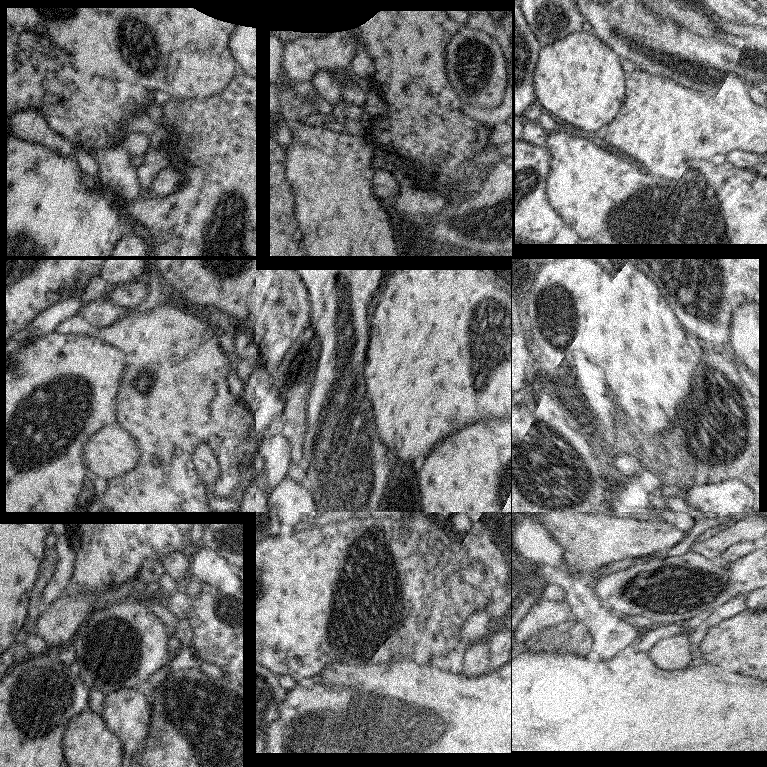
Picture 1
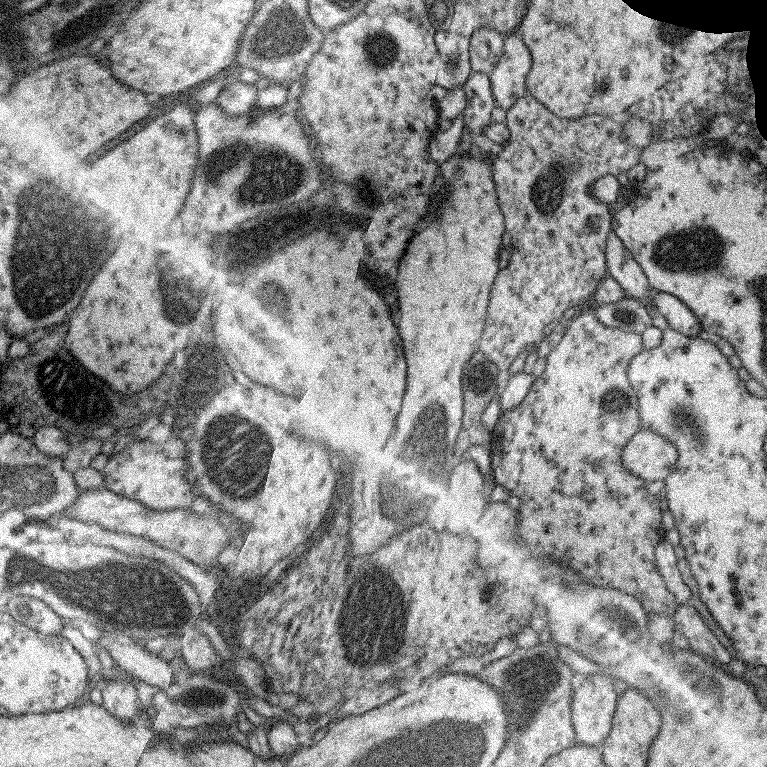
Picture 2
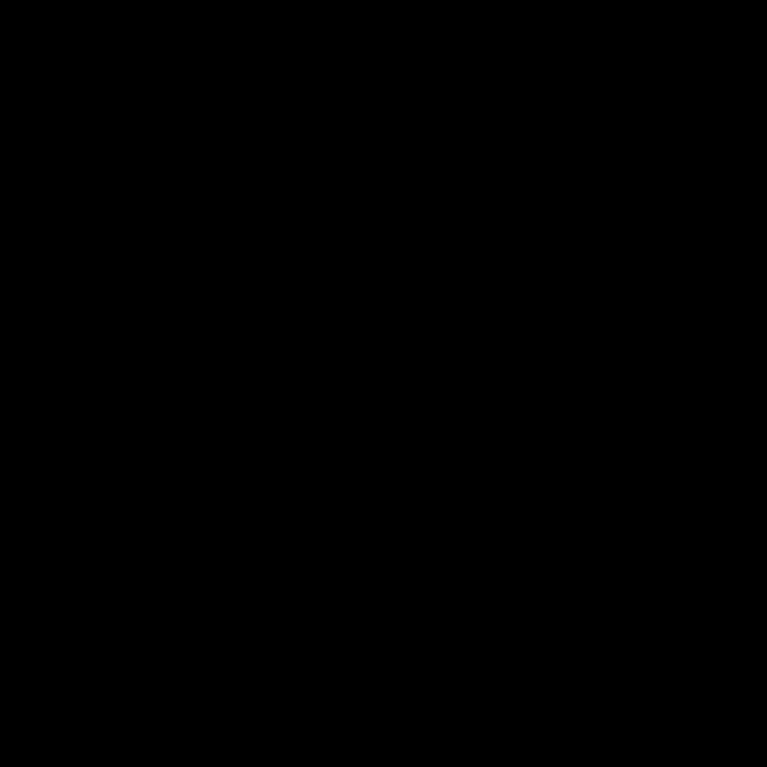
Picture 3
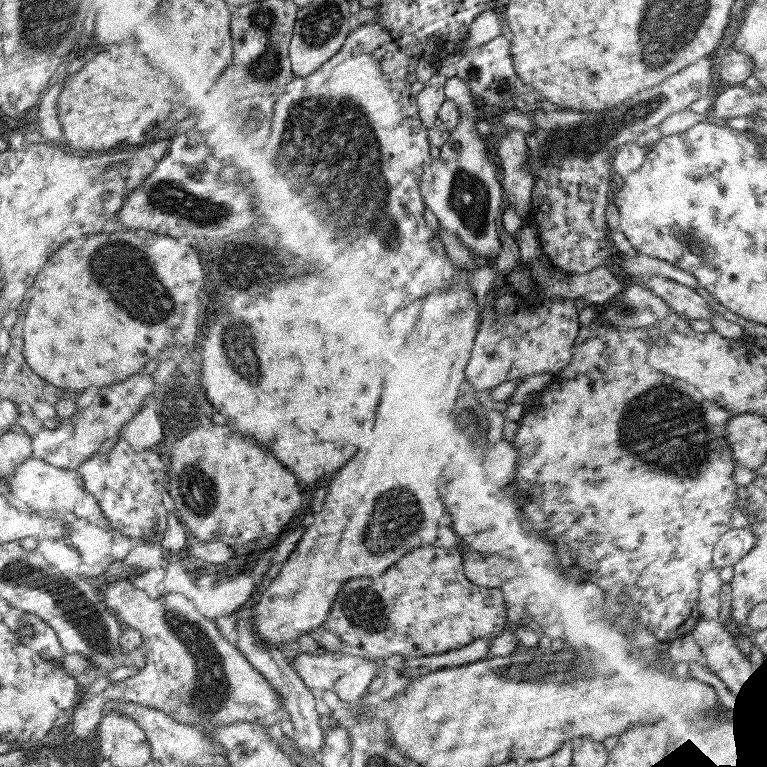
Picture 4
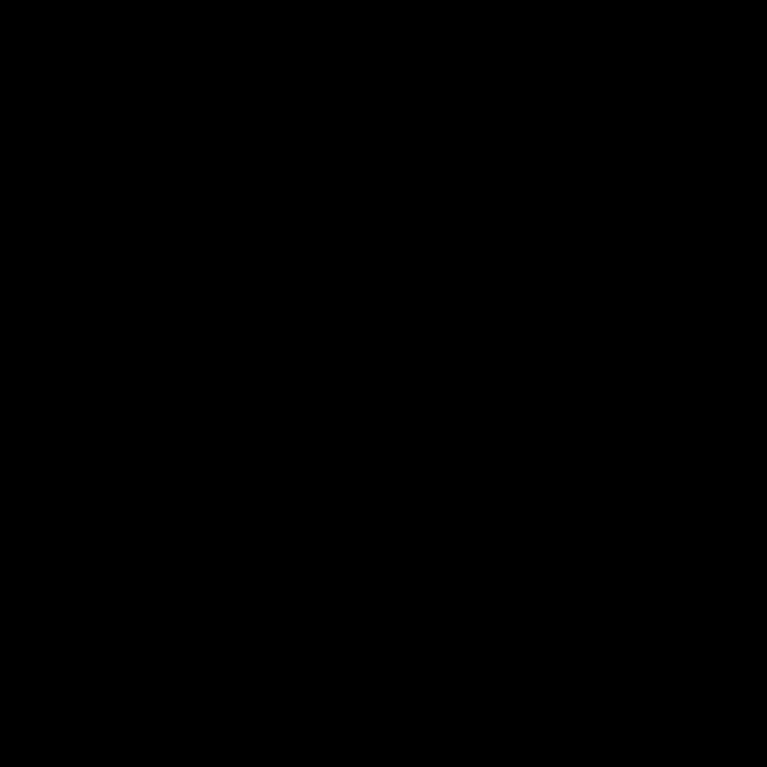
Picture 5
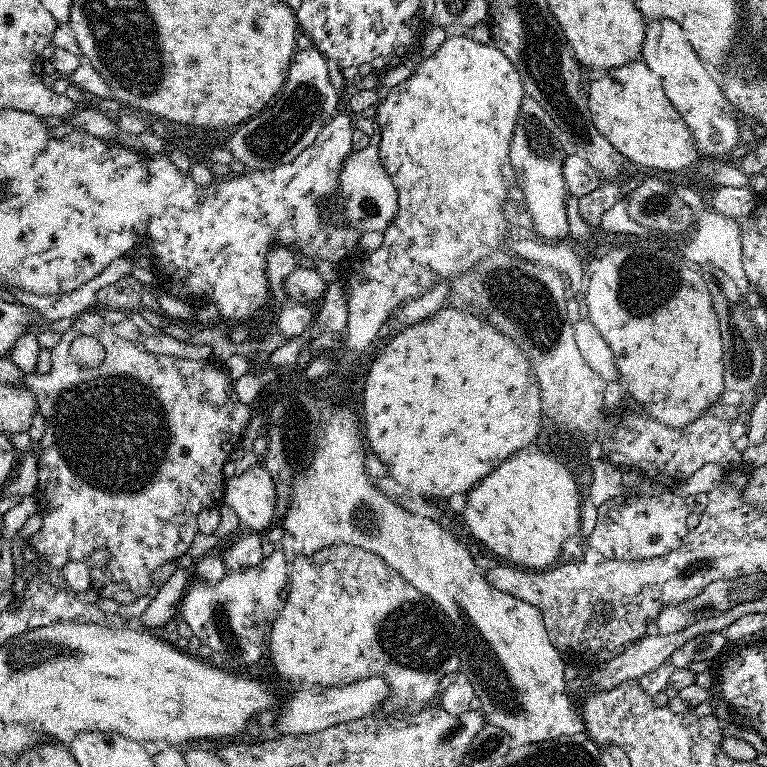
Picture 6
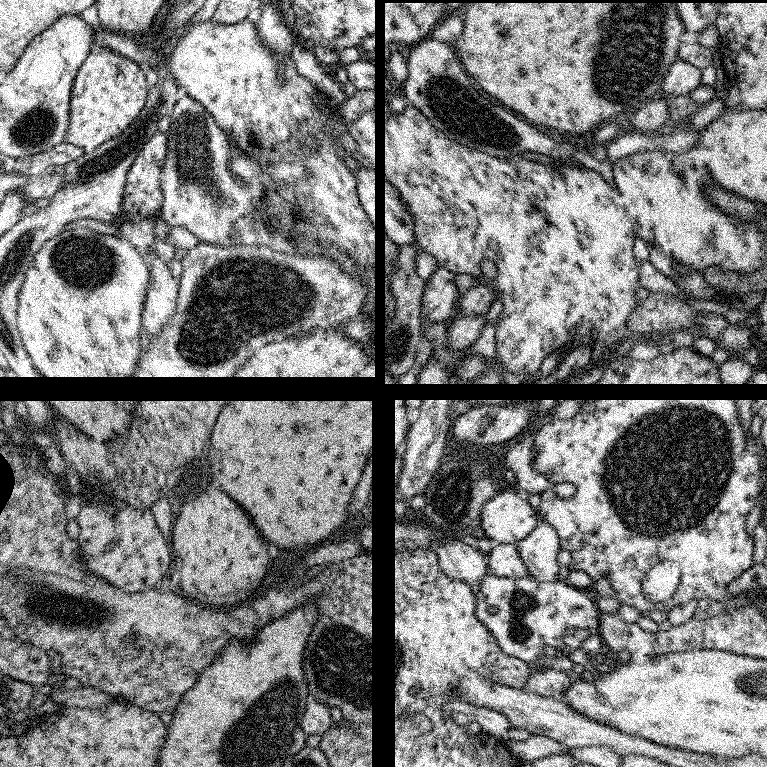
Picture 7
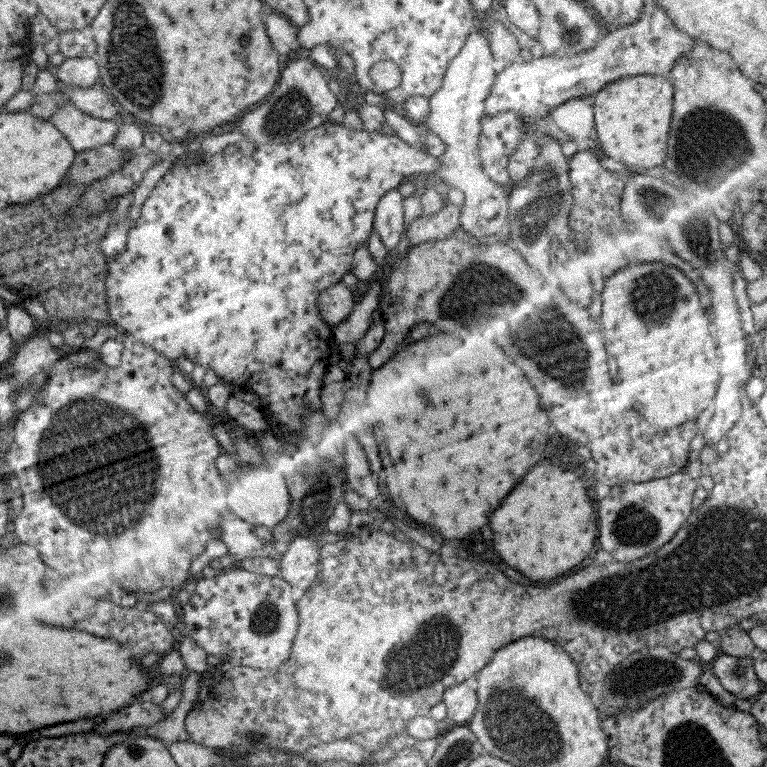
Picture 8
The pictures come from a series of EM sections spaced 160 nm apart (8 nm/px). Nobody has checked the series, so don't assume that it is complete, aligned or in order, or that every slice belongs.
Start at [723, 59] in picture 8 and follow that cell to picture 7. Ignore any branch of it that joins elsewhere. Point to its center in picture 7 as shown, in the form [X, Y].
[29, 110]

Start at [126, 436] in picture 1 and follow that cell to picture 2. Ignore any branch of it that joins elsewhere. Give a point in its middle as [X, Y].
[650, 456]

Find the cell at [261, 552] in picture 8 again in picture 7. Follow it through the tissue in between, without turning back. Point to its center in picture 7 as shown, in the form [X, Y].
[538, 550]

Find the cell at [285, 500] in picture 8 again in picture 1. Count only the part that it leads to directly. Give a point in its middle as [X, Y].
[292, 510]

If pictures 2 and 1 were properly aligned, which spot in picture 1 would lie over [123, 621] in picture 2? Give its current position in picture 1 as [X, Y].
[663, 611]

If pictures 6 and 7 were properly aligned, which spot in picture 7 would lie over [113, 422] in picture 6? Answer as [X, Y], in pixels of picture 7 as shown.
[662, 448]

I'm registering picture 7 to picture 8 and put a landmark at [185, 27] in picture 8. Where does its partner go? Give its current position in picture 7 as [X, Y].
[559, 27]

